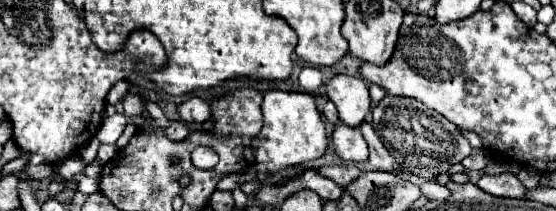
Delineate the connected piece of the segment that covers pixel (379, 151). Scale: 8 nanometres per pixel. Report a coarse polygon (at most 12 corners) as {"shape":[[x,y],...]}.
{"shape":[[370,124],[364,134],[372,156],[368,162],[374,170],[392,172],[402,169],[382,146]]}

